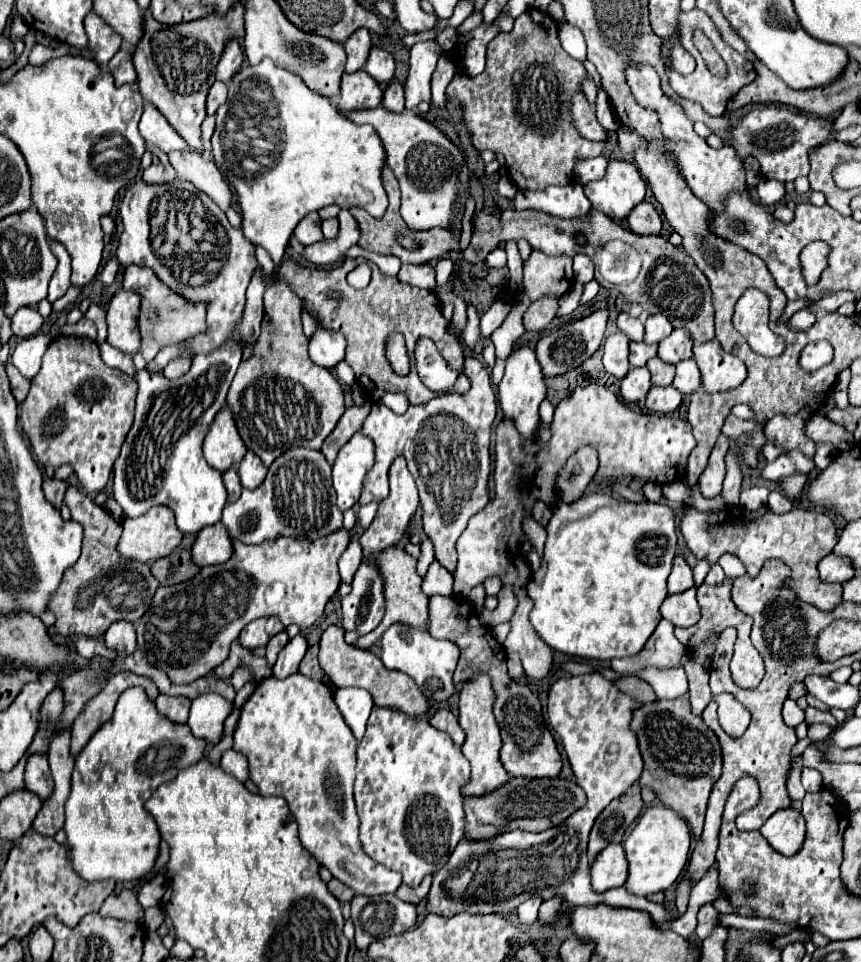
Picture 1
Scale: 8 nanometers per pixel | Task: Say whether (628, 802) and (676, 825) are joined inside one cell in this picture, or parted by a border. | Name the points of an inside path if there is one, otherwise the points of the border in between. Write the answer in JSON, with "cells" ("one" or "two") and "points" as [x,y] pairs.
{"cells":"two","points":[[635,823],[635,821],[637,821],[637,819],[639,818],[639,815],[641,815],[641,813],[644,811],[644,808],[646,808],[646,806]]}

